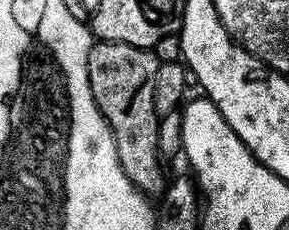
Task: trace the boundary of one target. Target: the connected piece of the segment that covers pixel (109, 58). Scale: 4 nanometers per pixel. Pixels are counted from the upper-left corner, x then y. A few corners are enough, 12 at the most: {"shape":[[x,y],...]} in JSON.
{"shape":[[97,41],[91,97],[142,193],[167,186],[152,50]]}

